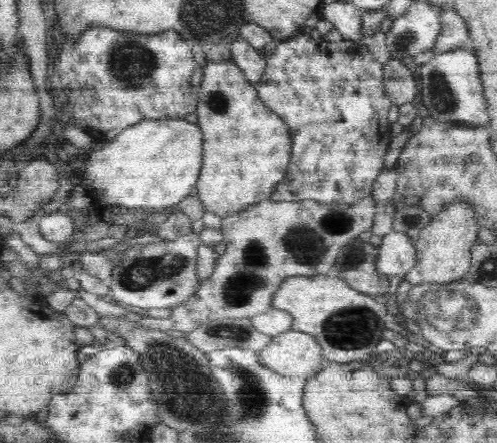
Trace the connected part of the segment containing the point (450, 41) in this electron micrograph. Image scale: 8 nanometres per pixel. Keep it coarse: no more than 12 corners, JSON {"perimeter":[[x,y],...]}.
{"perimeter":[[452,6],[442,9],[434,52],[462,49],[468,25]]}

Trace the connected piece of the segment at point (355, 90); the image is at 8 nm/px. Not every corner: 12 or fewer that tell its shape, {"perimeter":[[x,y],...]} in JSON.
{"perimeter":[[278,42],[254,87],[288,125],[274,202],[370,195],[392,138],[363,43]]}

